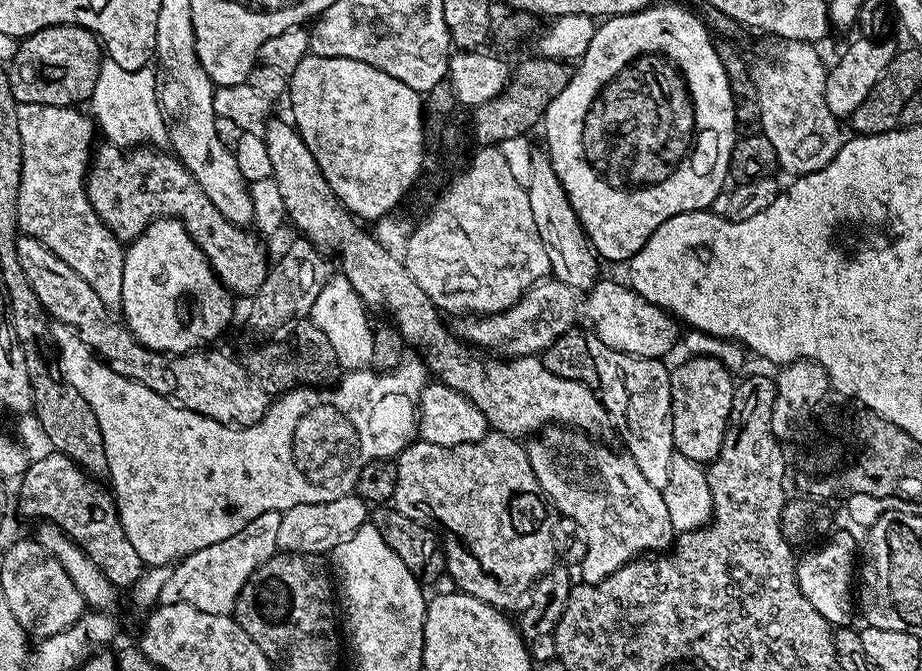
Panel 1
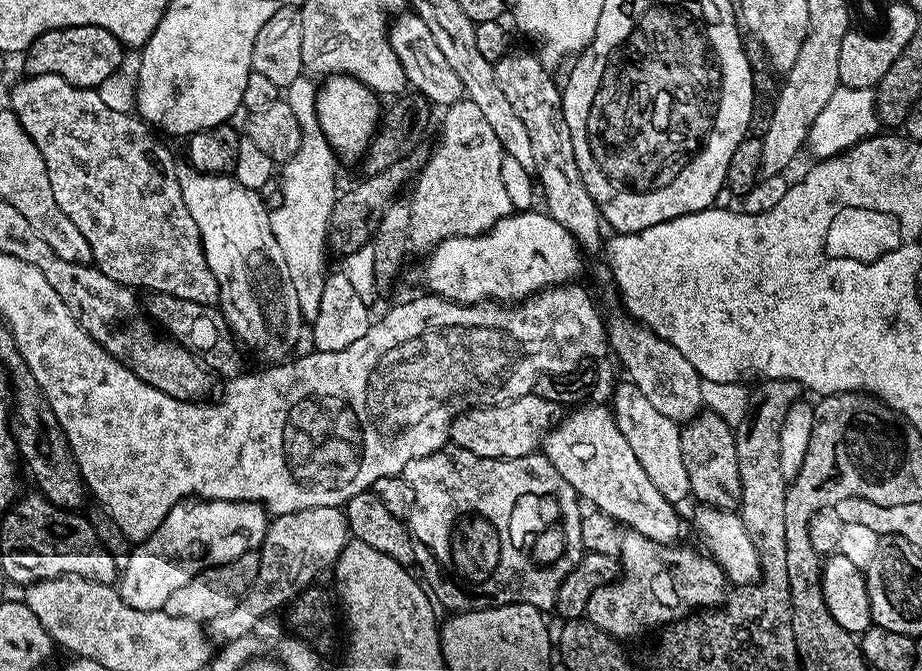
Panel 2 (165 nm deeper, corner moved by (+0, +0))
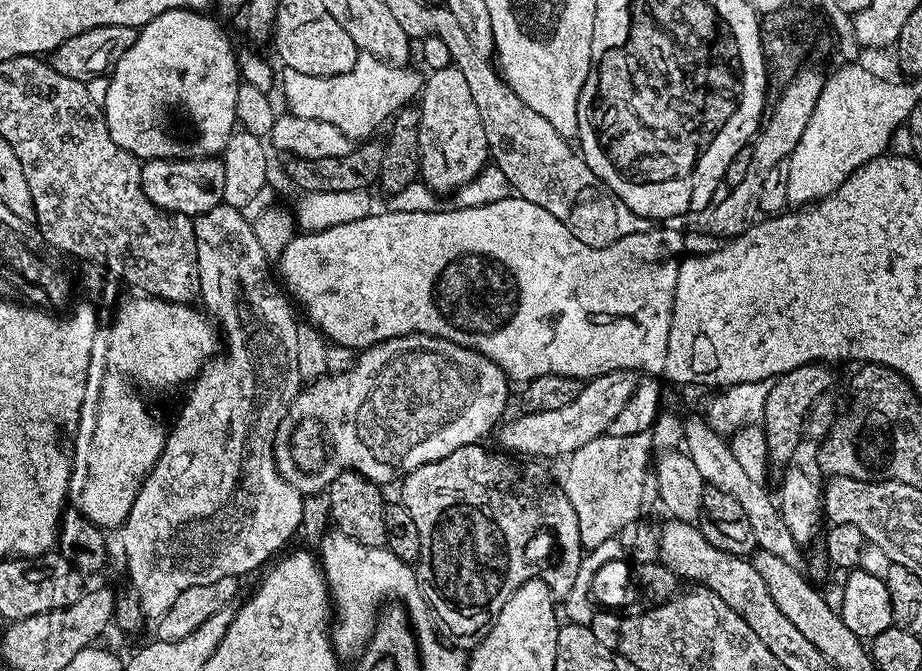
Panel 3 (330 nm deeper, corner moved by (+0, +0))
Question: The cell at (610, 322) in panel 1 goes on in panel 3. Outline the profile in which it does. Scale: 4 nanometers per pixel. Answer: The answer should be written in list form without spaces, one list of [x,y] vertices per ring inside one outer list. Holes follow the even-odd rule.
[[[411,332],[405,336],[395,336],[389,340],[383,340],[382,343],[376,344],[372,348],[363,349],[355,357],[352,368],[344,373],[327,374],[319,380],[311,381],[296,395],[290,410],[286,410],[286,418],[282,418],[276,435],[276,465],[280,471],[280,477],[290,486],[294,486],[294,490],[298,490],[301,494],[323,493],[331,486],[336,476],[345,470],[365,476],[376,485],[387,486],[386,484],[391,480],[399,481],[401,477],[413,472],[418,466],[446,458],[450,454],[454,454],[454,450],[467,444],[483,441],[485,439],[483,436],[487,434],[488,428],[495,429],[498,421],[505,415],[503,412],[504,407],[508,404],[508,387],[510,387],[508,377],[493,360],[487,360],[480,353],[444,340],[441,336],[427,336],[425,332]]]

